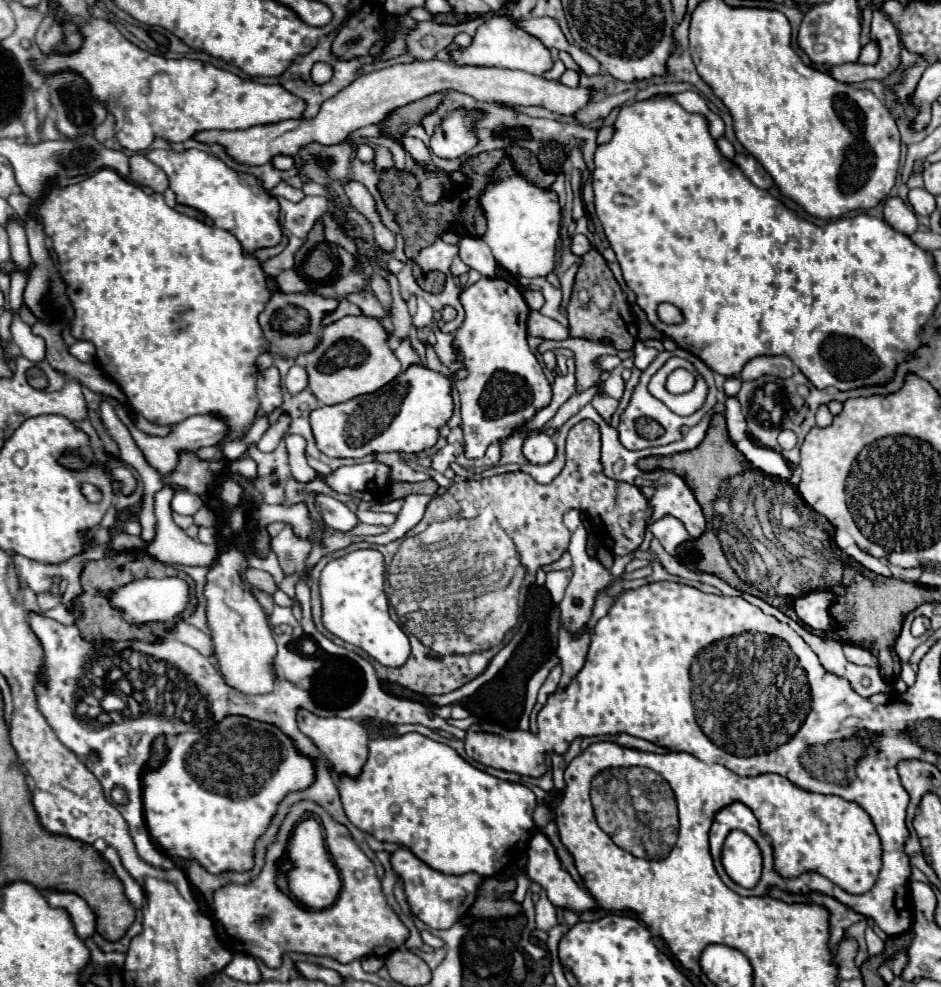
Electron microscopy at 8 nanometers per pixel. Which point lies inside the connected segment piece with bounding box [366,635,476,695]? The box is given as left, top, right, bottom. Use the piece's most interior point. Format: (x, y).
(426, 672)

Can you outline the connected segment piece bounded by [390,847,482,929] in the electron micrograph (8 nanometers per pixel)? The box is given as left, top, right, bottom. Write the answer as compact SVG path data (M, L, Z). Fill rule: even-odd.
M408 847L396 849L392 853L390 861L392 861L394 871L404 881L406 899L408 899L408 905L410 905L412 913L432 929L448 929L458 919L462 919L470 911L470 907L476 899L478 887L482 883L482 877L476 875L476 873L468 873L468 875L460 875L460 877L444 875L444 873L428 867L416 855L412 855L412 851L408 851Z

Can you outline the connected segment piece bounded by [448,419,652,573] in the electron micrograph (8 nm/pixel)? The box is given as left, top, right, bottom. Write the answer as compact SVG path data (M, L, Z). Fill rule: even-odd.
M584 419L570 429L566 439L566 467L552 483L538 485L530 475L522 471L494 475L482 481L454 483L448 489L454 491L454 501L450 497L448 503L460 503L461 511L449 519L474 519L478 515L498 519L500 527L514 541L522 565L532 573L536 573L544 565L558 561L568 549L570 532L562 523L562 515L570 509L590 513L602 539L610 541L604 545L614 555L634 553L640 547L646 531L646 521L638 521L636 513L644 511L646 515L650 515L652 507L648 507L648 499L644 497L640 487L624 481L614 481L604 475L600 449L601 437L597 424Z

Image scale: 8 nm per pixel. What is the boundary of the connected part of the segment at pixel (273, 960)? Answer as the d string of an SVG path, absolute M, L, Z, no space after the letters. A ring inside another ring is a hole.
M300 801L292 807L286 821L282 823L276 843L268 847L266 867L250 885L228 885L214 893L214 919L216 929L224 935L228 951L258 957L270 969L278 969L286 953L306 953L320 957L324 955L340 963L350 963L368 955L386 957L394 949L402 947L408 939L408 927L398 919L382 893L382 883L376 877L374 863L356 845L346 825L334 821L328 811L310 801ZM306 813L312 813L320 819L328 851L332 853L344 881L344 889L336 903L322 911L312 911L298 905L276 885L278 865L286 857L286 841L292 837L296 823L304 819Z

